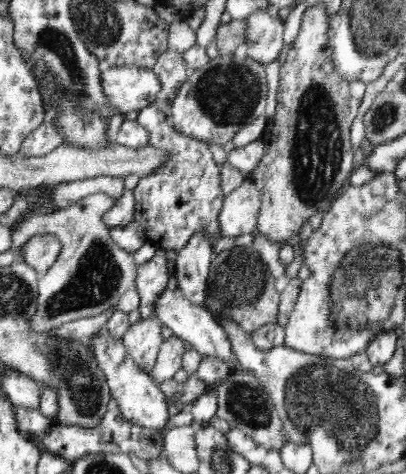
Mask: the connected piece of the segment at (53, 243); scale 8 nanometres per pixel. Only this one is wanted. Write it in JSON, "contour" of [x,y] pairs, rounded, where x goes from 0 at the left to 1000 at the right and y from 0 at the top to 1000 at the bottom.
{"contour":[[[103,494],[79,500],[54,521],[59,555],[81,563],[101,586],[118,568],[133,561],[150,519],[128,494]]]}

